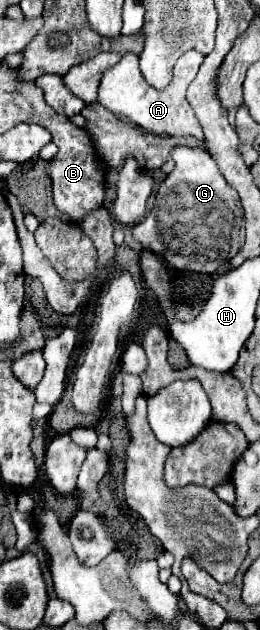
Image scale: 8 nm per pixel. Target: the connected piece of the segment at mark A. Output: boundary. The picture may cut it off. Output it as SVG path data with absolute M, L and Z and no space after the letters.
M197 50L185 52L179 58L179 62L175 64L171 84L163 90L155 90L141 76L141 70L139 70L139 64L137 64L135 56L125 54L119 64L115 64L113 68L109 68L105 72L105 76L99 84L99 104L109 108L113 114L123 114L125 118L129 118L131 122L135 122L143 130L159 134L159 136L195 136L195 138L203 138L203 128L201 128L191 104L185 98L185 90L189 86L189 80L193 80L193 76L199 72L199 66L203 64L203 58L205 56Z

